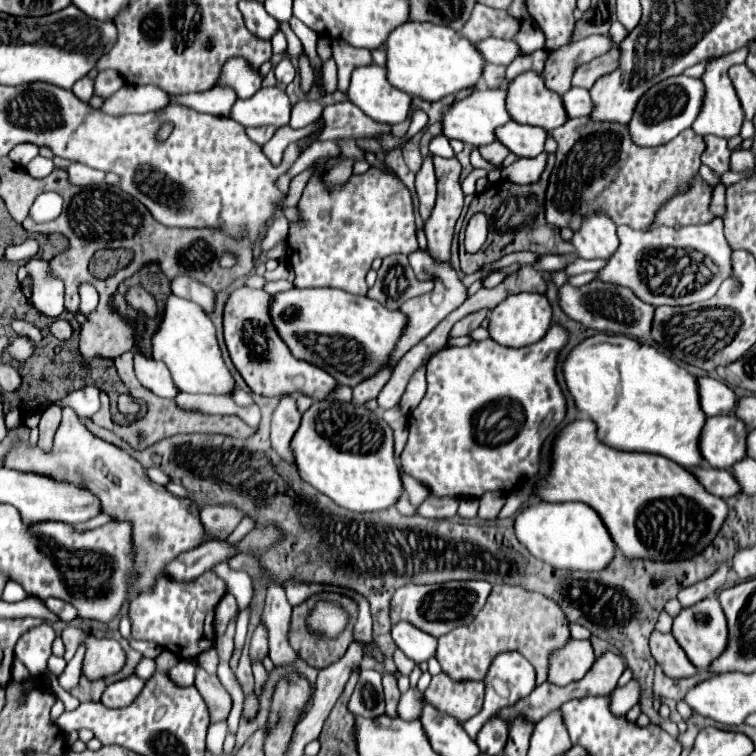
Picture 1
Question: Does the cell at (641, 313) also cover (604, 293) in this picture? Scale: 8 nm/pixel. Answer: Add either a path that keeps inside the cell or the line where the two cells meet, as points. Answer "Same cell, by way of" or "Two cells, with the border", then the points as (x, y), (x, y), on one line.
Same cell, by way of (623, 305)

